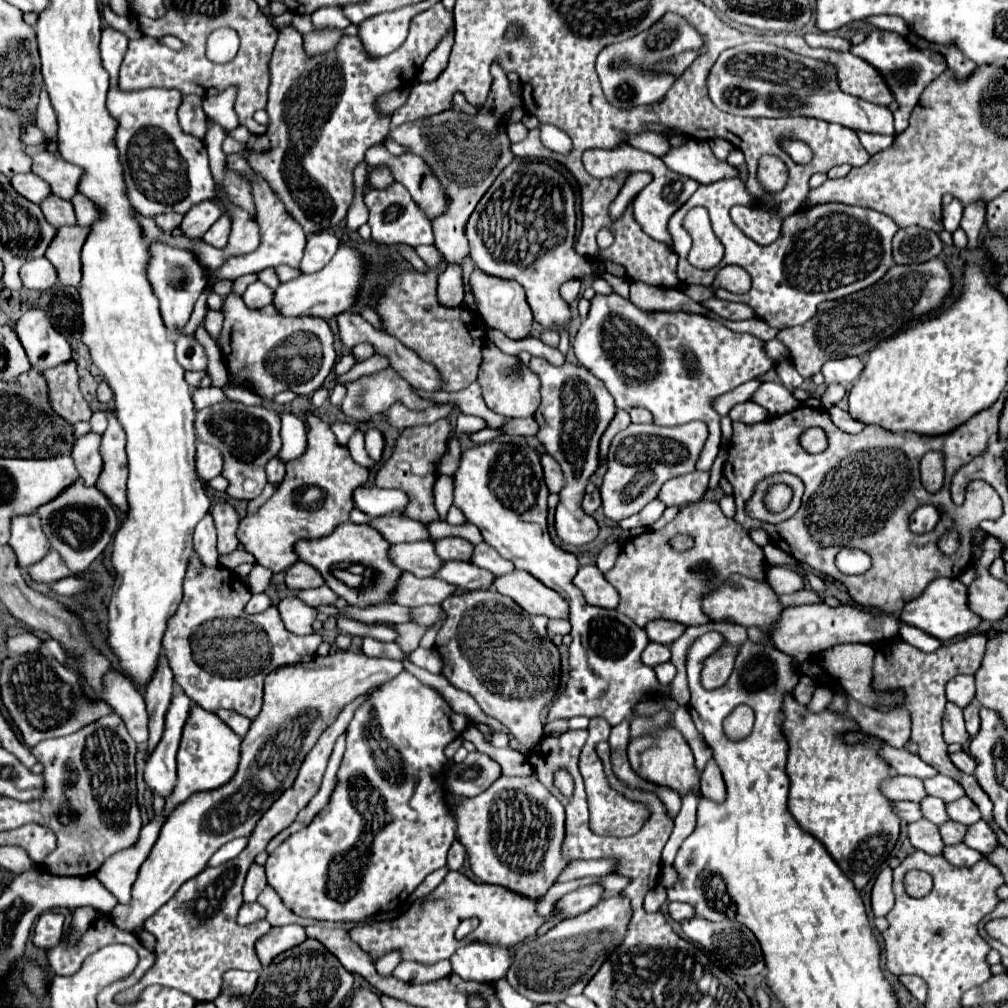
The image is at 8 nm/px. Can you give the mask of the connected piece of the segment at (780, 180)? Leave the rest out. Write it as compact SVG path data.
M763 155L759 161L759 171L757 177L761 181L761 185L775 193L779 189L783 189L785 181L788 180L788 170L786 165L776 156Z

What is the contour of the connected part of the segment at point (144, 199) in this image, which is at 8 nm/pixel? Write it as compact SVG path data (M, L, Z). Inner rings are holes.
M111 27L101 33L101 63L111 77L107 93L107 111L119 123L115 133L115 147L123 165L125 191L131 207L143 217L155 217L161 213L177 211L185 215L193 205L215 199L215 183L211 177L207 151L203 151L203 141L183 133L177 121L177 109L181 103L181 93L177 89L145 89L125 93L119 89L119 65L127 51L127 35ZM179 159L179 165L169 165L167 161Z

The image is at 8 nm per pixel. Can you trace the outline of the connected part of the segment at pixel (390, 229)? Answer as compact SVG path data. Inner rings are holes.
M393 183L389 189L371 189L363 197L369 209L369 225L373 231L373 239L377 243L405 243L409 247L417 245L433 245L431 223L427 223L425 213L411 199L409 191L401 183Z

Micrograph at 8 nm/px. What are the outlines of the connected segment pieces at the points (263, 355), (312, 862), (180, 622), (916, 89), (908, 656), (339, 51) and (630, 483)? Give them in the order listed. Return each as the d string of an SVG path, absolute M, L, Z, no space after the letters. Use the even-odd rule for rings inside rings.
M233 293L225 301L223 315L225 323L219 347L223 349L231 377L237 379L239 385L255 389L259 397L271 399L275 393L287 389L297 395L315 393L335 365L335 333L321 317L283 317L273 305L249 309L243 299Z
M403 671L401 675L397 675L395 679L383 683L357 711L355 717L347 729L347 749L345 749L345 757L341 761L341 767L337 771L337 785L335 791L329 799L329 805L319 811L319 815L305 825L301 831L293 833L291 837L287 837L287 841L283 841L273 853L269 853L267 857L267 883L279 893L279 897L283 899L283 903L297 915L301 917L311 917L317 921L359 921L367 915L375 915L375 913L387 913L397 909L421 883L423 879L433 873L435 869L441 869L447 865L447 851L451 847L451 843L455 841L455 831L457 831L457 821L445 801L445 785L439 780L439 776L445 771L445 765L449 763L449 759L445 757L445 747L457 739L467 727L469 727L469 717L461 715L457 711L453 711L449 707L449 703L443 699L443 695L433 689L423 685L415 675Z
M193 555L183 583L183 601L179 603L175 615L171 615L167 621L167 631L163 635L163 651L175 673L175 683L199 707L213 713L217 709L233 709L249 719L255 719L257 713L261 711L265 675L283 665L311 661L317 655L317 647L323 643L323 637L321 633L295 635L287 631L279 615L279 609L275 605L259 615L245 613L245 605L249 603L249 599L251 599L251 591L235 571L225 569L221 565L207 567L197 555Z
M879 29L873 31L871 35L867 35L865 41L861 41L859 45L851 45L851 53L865 59L875 69L879 69L885 83L891 85L889 91L895 97L895 101L899 103L899 109L895 111L895 131L897 133L907 129L909 115L911 115L913 107L917 105L917 101L919 101L921 93L925 91L925 87L935 77L939 77L939 73L943 73L943 69L947 69L947 61L941 53L937 53L933 49L919 49L909 39L901 37L899 33L879 31Z
M969 635L969 637L957 639L957 641L949 641L935 653L923 653L905 641L891 641L891 643L881 643L881 645L883 647L875 649L875 659L873 659L873 689L881 691L881 693L903 691L905 699L901 701L901 705L883 707L877 711L887 713L887 711L893 711L895 707L903 707L911 717L911 741L915 741L919 745L917 755L925 763L935 767L939 773L959 781L959 785L963 785L963 789L967 791L967 797L971 801L975 801L975 805L979 805L983 819L991 821L993 809L991 809L991 801L989 801L987 793L981 789L981 785L977 783L977 779L973 775L959 771L951 763L949 753L947 753L947 743L943 741L943 735L941 735L941 721L943 721L943 711L945 711L945 703L947 703L945 683L959 673L969 673L969 675L977 673L977 669L981 667L983 655L987 651L987 637L985 635Z
M443 3L419 13L411 21L405 43L383 57L371 57L359 37L343 37L335 51L309 59L303 53L301 33L285 27L279 33L271 57L269 127L271 149L267 153L243 151L253 171L263 173L269 185L299 221L307 235L335 227L355 197L353 169L365 159L365 151L389 133L391 115L377 109L377 99L389 91L405 89L417 77L425 57L453 27L453 13ZM303 167L311 179L303 179Z
M691 421L677 427L631 423L623 429L611 443L607 473L601 485L601 506L605 516L619 523L639 513L649 501L653 501L665 481L695 471L695 461L705 439L707 425L701 421Z

